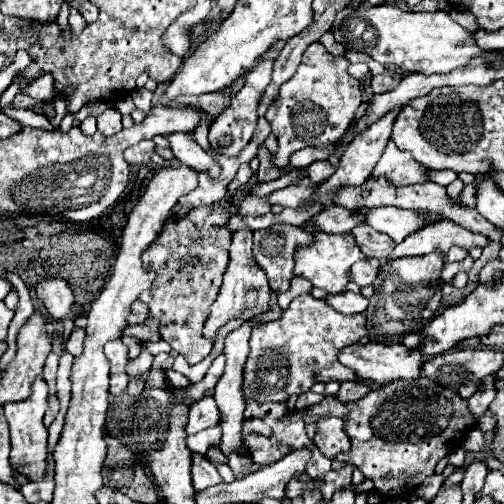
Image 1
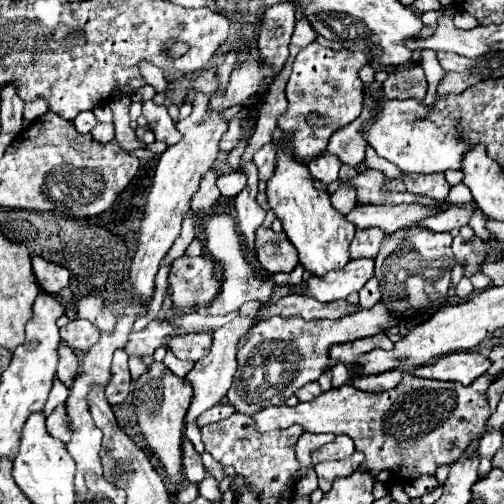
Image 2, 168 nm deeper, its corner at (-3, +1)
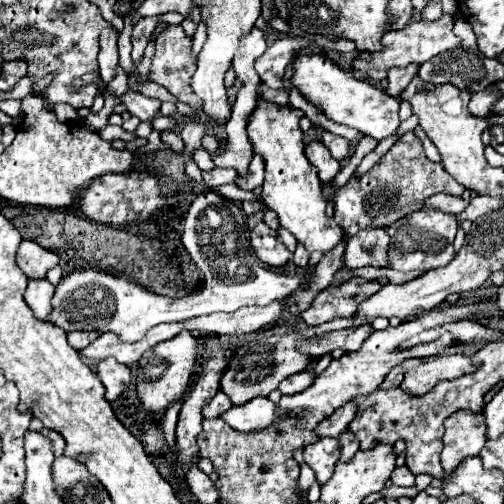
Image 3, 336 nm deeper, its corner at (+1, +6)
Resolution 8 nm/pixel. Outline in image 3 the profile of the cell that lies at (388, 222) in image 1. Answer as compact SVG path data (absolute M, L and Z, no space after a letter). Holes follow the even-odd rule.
M476 196L474 200L470 200L470 204L466 206L464 212L456 214L456 218L458 218L458 222L464 222L464 220L474 222L476 218L480 218L480 216L492 212L492 210L498 210L498 208L500 208L500 198L480 198L480 196Z

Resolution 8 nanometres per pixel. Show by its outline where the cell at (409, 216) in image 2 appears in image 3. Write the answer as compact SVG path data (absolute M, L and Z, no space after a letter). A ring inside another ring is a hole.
M434 194L432 198L426 198L422 204L422 210L440 210L446 214L458 214L460 210L464 210L468 202L464 202L458 196L450 196L450 194Z

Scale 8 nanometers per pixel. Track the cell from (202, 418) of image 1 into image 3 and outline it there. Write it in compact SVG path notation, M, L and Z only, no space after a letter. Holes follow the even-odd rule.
M222 390L212 398L212 402L208 406L204 406L202 410L202 416L204 418L216 418L216 416L222 416L226 410L232 408L232 402L228 396L222 394Z

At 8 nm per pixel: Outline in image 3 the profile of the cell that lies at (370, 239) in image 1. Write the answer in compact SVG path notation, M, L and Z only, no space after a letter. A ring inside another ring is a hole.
M372 226L350 236L346 242L344 264L348 268L388 266L388 232Z

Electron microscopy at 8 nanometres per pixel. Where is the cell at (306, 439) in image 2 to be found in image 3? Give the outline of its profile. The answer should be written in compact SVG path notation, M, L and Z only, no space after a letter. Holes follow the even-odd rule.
M346 402L342 408L338 408L330 416L326 416L316 426L316 436L318 438L324 438L324 436L340 436L340 432L344 432L344 428L352 422L354 412L356 412L356 404L354 402Z

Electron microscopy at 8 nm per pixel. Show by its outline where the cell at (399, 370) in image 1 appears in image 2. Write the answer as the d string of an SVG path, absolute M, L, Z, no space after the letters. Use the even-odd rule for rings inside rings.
M380 333L380 335L372 335L368 339L356 339L352 343L338 343L336 347L332 347L332 351L328 351L328 355L332 361L344 361L344 363L352 365L352 363L356 363L356 359L360 355L370 353L376 347L390 351L394 347L394 343L384 333Z

